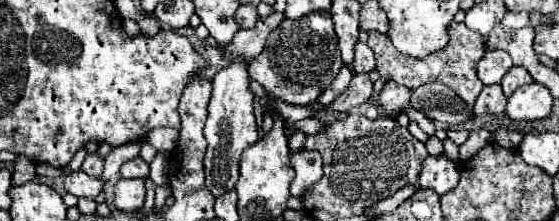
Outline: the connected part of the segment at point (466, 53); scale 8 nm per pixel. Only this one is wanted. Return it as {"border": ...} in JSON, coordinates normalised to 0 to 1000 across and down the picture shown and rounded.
{"border":[[[807,100],[803,163],[807,163],[807,181],[803,181],[800,217],[792,217],[785,235],[775,235],[757,271],[742,271],[742,262],[732,262],[732,253],[710,235],[707,208],[696,190],[696,172],[689,154],[678,154],[678,145],[660,145],[657,208],[671,235],[674,317],[678,317],[682,344],[699,344],[710,380],[717,380],[717,389],[725,389],[732,407],[742,407],[746,389],[757,389],[764,371],[792,371],[803,398],[810,398],[814,416],[821,416],[821,434],[843,489],[846,462],[853,452],[853,425],[864,398],[860,362],[853,353],[853,281],[868,253],[864,163],[846,145],[846,136],[839,136],[828,100],[825,109]]]}

